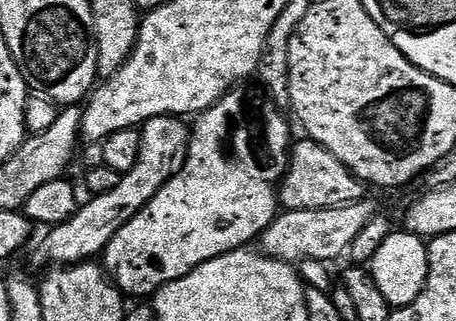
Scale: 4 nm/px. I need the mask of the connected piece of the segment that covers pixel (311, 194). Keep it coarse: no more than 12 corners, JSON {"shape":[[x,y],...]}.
{"shape":[[293,142],[283,210],[340,207],[367,196],[332,151]]}

